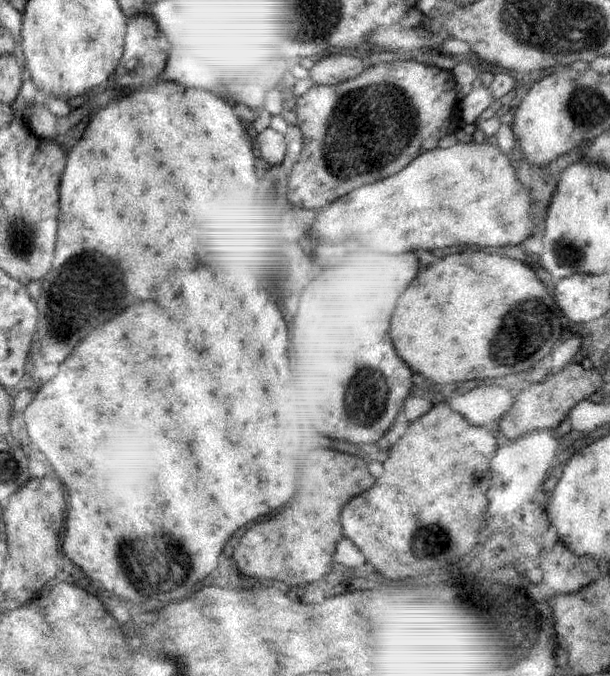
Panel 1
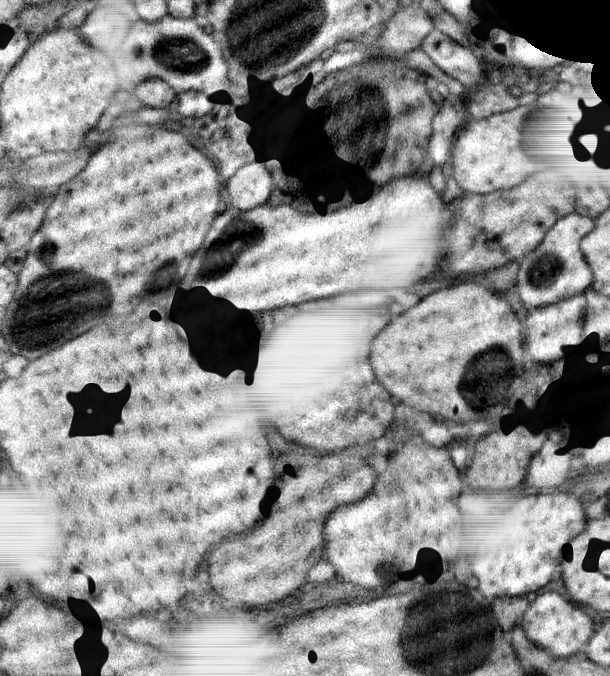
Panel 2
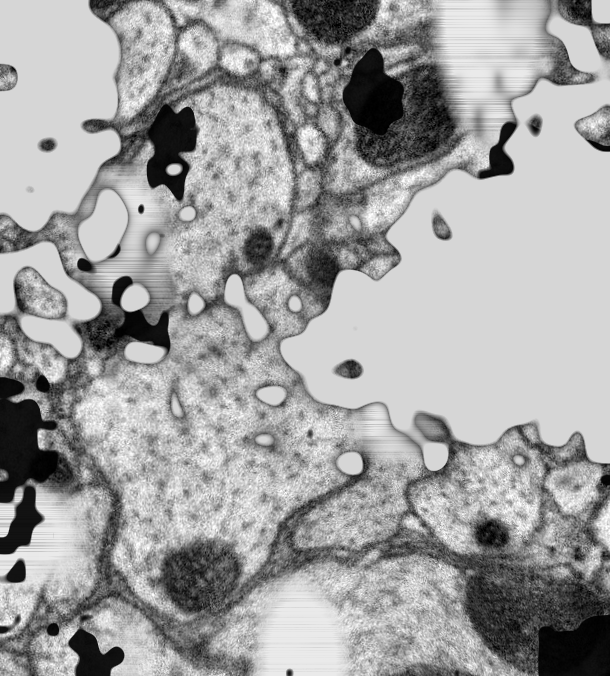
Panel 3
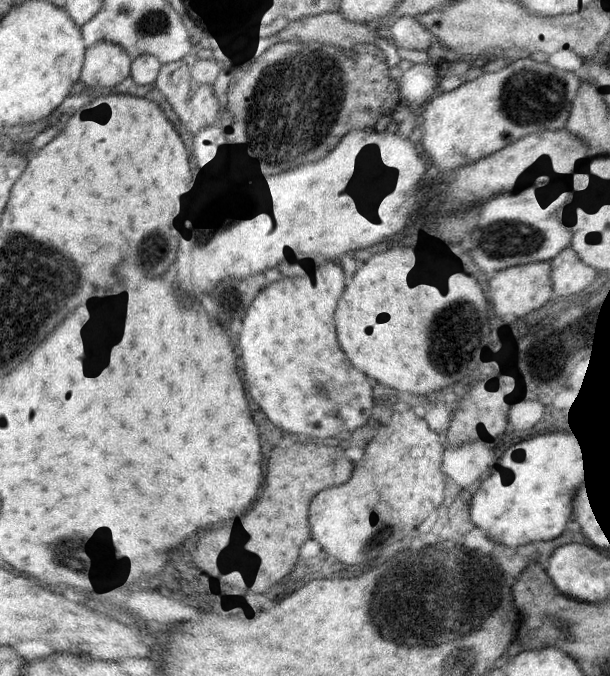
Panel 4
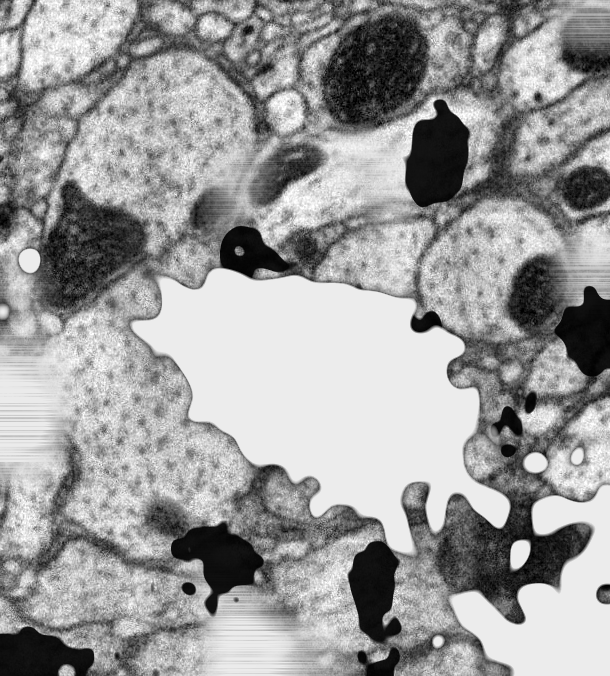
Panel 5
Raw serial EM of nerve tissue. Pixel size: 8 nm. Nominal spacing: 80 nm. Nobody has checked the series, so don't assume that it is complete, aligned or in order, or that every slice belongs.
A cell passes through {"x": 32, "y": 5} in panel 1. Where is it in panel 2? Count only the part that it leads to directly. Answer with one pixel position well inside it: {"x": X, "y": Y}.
{"x": 55, "y": 96}

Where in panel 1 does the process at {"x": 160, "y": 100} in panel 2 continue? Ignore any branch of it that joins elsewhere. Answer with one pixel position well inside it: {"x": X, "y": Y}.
{"x": 148, "y": 51}

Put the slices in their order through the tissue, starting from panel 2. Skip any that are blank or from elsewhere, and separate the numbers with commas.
2, 5, 4, 3, 1

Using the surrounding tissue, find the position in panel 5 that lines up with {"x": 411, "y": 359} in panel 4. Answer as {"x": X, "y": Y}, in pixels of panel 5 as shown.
{"x": 492, "y": 306}

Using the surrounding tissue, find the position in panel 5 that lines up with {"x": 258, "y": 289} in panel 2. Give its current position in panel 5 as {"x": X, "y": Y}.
{"x": 309, "y": 212}

